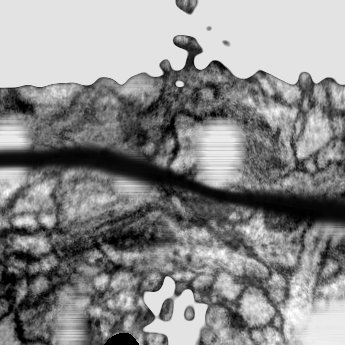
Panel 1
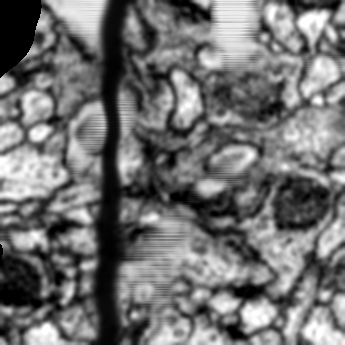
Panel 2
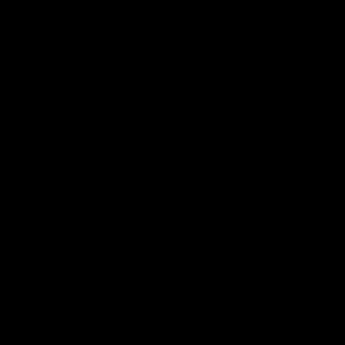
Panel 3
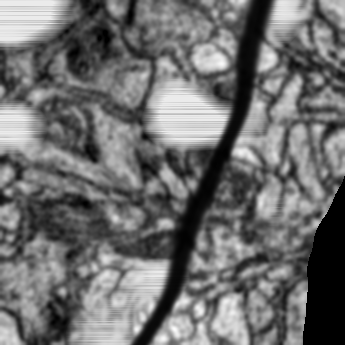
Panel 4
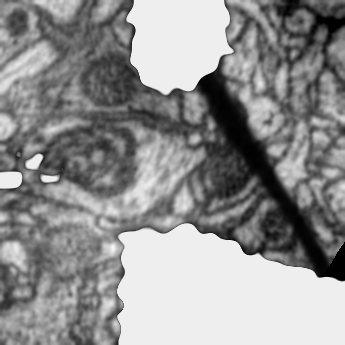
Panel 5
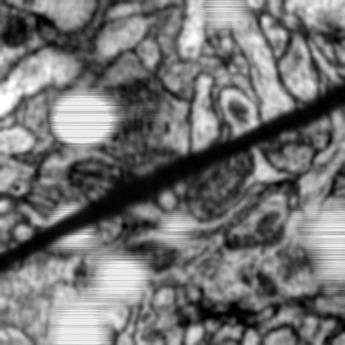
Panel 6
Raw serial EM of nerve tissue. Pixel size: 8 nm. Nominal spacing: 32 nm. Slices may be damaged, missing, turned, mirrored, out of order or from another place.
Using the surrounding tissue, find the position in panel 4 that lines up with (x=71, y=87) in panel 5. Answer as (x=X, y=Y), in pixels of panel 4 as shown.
(x=54, y=59)

